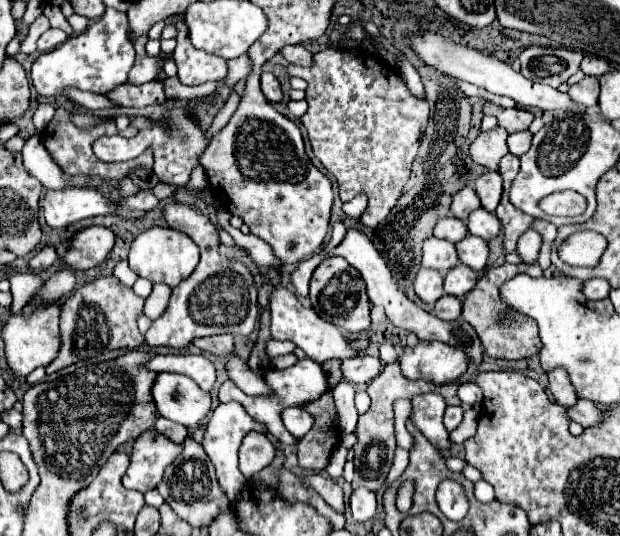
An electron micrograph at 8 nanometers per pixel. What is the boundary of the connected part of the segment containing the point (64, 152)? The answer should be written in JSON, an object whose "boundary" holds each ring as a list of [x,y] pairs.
{"boundary":[[[56,107],[56,115],[52,117],[52,121],[48,123],[48,127],[44,129],[44,145],[46,149],[52,153],[52,157],[56,159],[56,163],[64,169],[66,175],[100,175],[100,177],[108,177],[108,179],[122,179],[130,173],[130,169],[134,167],[142,167],[142,169],[152,169],[154,158],[153,153],[146,151],[142,153],[138,159],[130,161],[130,163],[104,163],[100,159],[96,159],[96,155],[92,153],[92,143],[102,136],[111,136],[119,131],[115,125],[114,117],[108,117],[109,120],[96,123],[96,127],[92,127],[92,131],[80,131],[74,123],[72,123],[72,111],[68,111],[66,107]]]}

